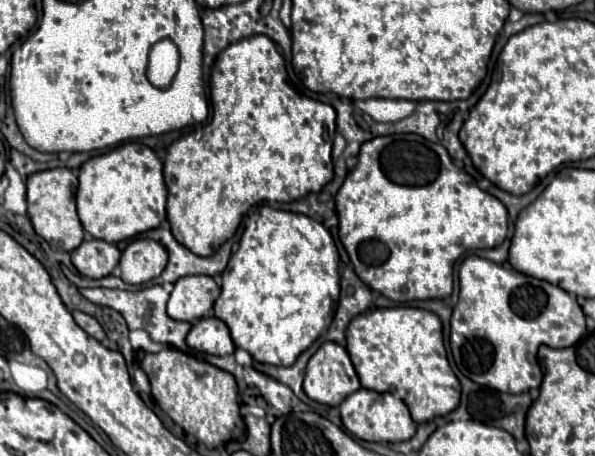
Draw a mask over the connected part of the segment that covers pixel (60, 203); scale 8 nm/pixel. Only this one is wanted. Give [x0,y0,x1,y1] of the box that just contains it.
[26,169,84,251]

